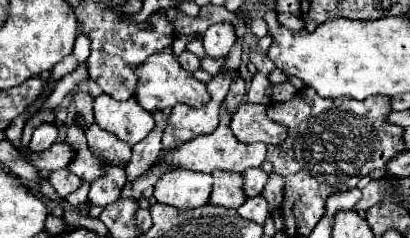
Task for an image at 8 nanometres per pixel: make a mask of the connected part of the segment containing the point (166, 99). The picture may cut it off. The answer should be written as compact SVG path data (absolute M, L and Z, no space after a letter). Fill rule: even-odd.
M170 46L170 48L166 48L166 52L154 52L154 56L150 56L150 60L146 60L144 64L138 64L136 100L144 110L152 112L152 110L158 110L158 108L172 108L178 102L200 108L202 104L206 104L210 100L210 94L206 92L202 82L198 82L190 72L186 72L180 66L180 62L174 56L172 46Z

